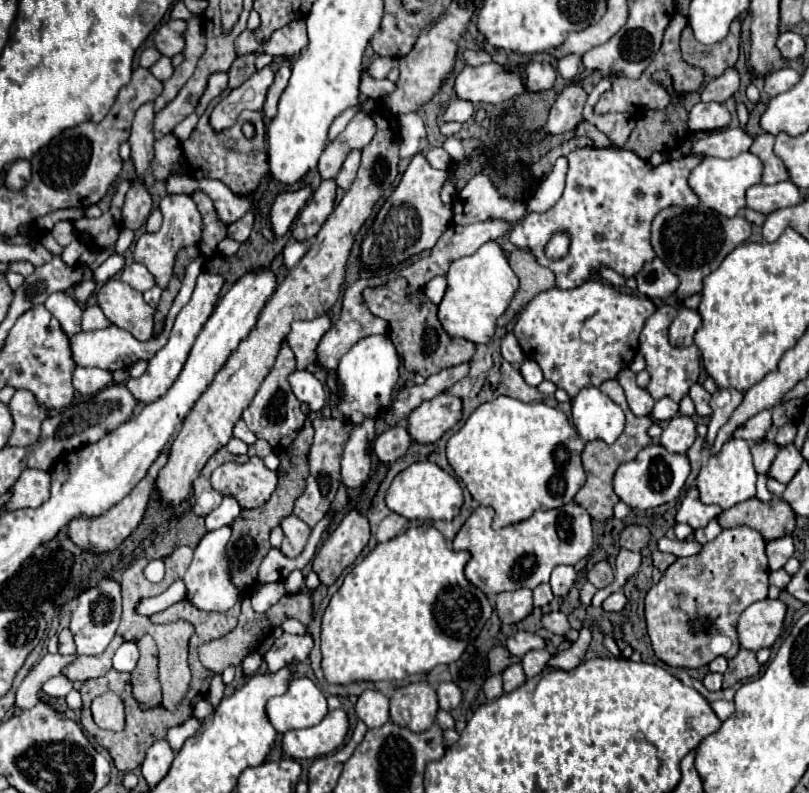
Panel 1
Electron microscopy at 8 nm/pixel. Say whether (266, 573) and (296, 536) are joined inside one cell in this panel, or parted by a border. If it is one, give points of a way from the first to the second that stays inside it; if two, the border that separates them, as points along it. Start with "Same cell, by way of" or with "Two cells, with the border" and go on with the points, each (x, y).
Two cells, with the border (280, 549), (280, 552), (286, 558), (297, 558), (306, 547), (311, 529)

